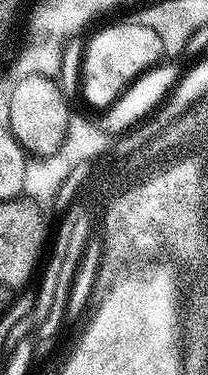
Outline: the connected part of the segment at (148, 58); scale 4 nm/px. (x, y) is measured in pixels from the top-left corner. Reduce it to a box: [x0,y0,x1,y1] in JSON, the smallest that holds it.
[82,20,165,110]

